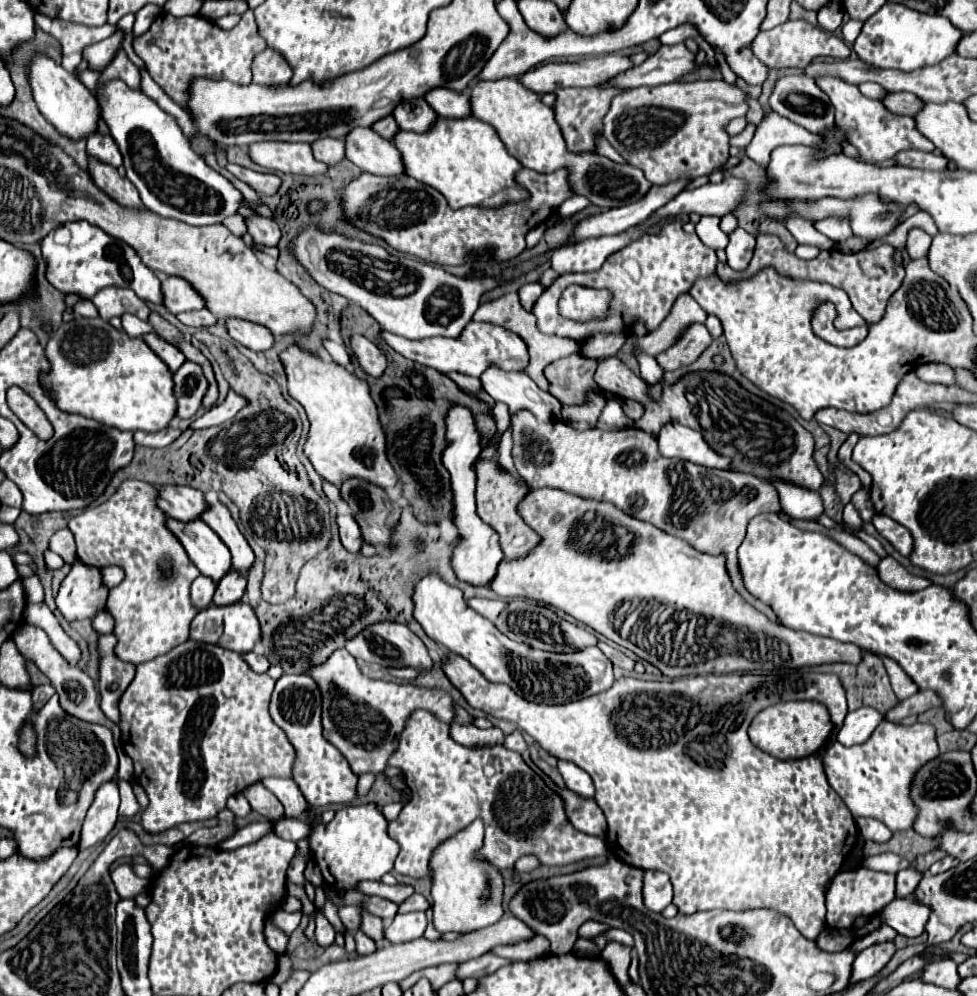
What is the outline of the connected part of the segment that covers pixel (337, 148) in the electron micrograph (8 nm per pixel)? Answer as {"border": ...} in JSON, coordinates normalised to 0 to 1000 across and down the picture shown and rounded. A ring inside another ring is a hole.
{"border":[[[330,139],[328,143],[321,143],[319,145],[319,151],[321,151],[321,159],[332,163],[332,165],[348,165],[354,155],[354,143],[352,141],[342,141],[342,139]]]}

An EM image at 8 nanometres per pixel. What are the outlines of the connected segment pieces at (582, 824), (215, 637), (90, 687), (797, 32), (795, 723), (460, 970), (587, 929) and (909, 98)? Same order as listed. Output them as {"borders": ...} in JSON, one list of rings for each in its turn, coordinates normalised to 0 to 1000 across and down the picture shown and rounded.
{"borders":[[[[577,791],[577,795],[571,795],[571,797],[577,801],[581,823],[588,827],[590,833],[598,837],[614,839],[614,841],[620,839],[620,833],[622,833],[620,821],[608,801],[598,801],[590,795],[583,795],[581,791]]],[[[244,604],[237,608],[215,608],[213,612],[205,612],[205,616],[197,622],[194,641],[203,645],[213,645],[213,647],[225,647],[227,651],[233,651],[237,655],[252,657],[260,653],[262,645],[266,643],[266,624],[258,608],[252,604]]],[[[27,624],[20,627],[20,630],[21,631],[18,631],[12,638],[12,643],[15,645],[20,656],[27,659],[29,663],[35,663],[37,669],[51,681],[53,689],[57,691],[57,695],[59,695],[59,699],[61,699],[61,709],[63,709],[70,717],[74,717],[74,719],[78,719],[78,721],[82,721],[82,723],[86,723],[86,725],[98,725],[98,727],[117,731],[117,727],[115,727],[115,725],[104,717],[104,713],[102,713],[102,705],[100,705],[100,695],[98,695],[96,683],[94,683],[84,671],[78,671],[78,669],[70,667],[70,665],[59,657],[59,653],[51,647],[51,643],[49,643],[49,639],[47,639],[47,635],[45,635],[43,631],[37,631],[37,629]]],[[[805,20],[802,24],[790,30],[780,30],[768,44],[768,50],[770,54],[774,54],[774,58],[778,58],[788,68],[821,68],[821,70],[835,56],[854,56],[854,58],[870,56],[870,48],[864,44],[864,40],[856,38],[850,32],[843,32],[837,26],[831,26],[825,20]]],[[[807,704],[787,709],[774,717],[766,731],[768,743],[782,755],[807,763],[835,757],[852,735],[850,717],[845,717],[845,709],[833,704]]],[[[495,958],[493,962],[485,962],[485,964],[481,964],[481,966],[473,966],[473,968],[469,968],[469,972],[467,972],[467,982],[469,984],[475,984],[475,982],[491,982],[491,980],[495,980],[495,978],[502,978],[502,976],[506,976],[506,974],[510,974],[512,970],[516,970],[516,968],[520,968],[520,966],[524,966],[524,964],[516,964],[516,962],[510,962],[510,960],[506,960],[506,958]]],[[[599,926],[592,934],[592,940],[598,943],[606,943],[610,938],[614,938],[614,936],[618,936],[620,934],[620,930],[618,928],[614,928],[614,926]]],[[[911,92],[905,98],[905,106],[913,110],[915,114],[927,114],[927,116],[938,116],[944,108],[944,100],[931,92]]]]}

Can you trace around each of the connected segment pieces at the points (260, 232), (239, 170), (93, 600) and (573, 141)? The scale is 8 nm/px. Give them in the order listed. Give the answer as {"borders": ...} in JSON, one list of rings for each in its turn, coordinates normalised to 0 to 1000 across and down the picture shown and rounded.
{"borders":[[[[256,217],[252,219],[252,225],[254,225],[254,235],[260,239],[262,245],[285,247],[289,235],[280,221],[274,221],[270,217]]],[[[233,165],[231,171],[235,175],[240,175],[244,181],[252,183],[256,189],[260,189],[266,197],[278,197],[285,193],[287,189],[287,179],[282,175],[268,175],[268,173],[260,173],[256,169],[244,167],[244,165]]],[[[76,564],[57,596],[57,608],[70,624],[88,622],[108,612],[111,590],[104,588],[102,572]]],[[[583,88],[583,90],[571,90],[571,102],[567,106],[569,112],[569,122],[575,129],[577,141],[585,153],[598,153],[598,151],[608,151],[608,133],[616,131],[616,118],[622,112],[624,100],[633,94],[633,88]]]]}

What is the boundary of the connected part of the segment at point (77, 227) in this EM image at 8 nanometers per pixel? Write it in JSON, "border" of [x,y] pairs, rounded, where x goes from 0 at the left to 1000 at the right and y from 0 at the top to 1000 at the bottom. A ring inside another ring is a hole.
{"border":[[[68,223],[53,231],[43,241],[43,259],[47,263],[47,279],[61,293],[78,293],[86,299],[94,299],[100,291],[108,287],[133,289],[145,301],[166,305],[166,285],[158,279],[158,273],[145,265],[141,255],[129,247],[129,243],[121,243],[94,227],[90,223]]]}

